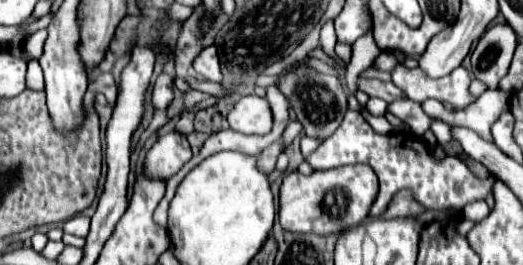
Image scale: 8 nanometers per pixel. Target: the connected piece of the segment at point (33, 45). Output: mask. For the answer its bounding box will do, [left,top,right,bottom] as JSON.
[26,29,48,59]

